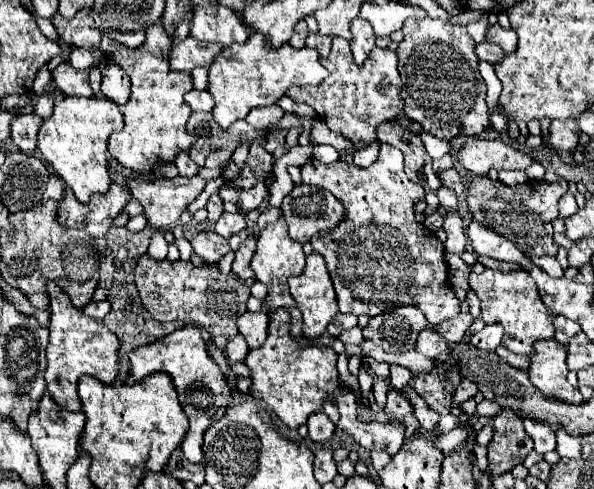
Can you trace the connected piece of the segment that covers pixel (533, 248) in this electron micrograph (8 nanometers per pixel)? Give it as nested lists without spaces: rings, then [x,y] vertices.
[[[471,175],[469,177],[469,189],[467,189],[467,203],[469,211],[475,221],[489,229],[497,229],[497,233],[503,233],[505,237],[511,237],[515,243],[521,245],[523,253],[527,251],[529,257],[543,257],[543,255],[557,255],[557,243],[553,241],[553,221],[559,217],[559,199],[567,191],[567,181],[559,178],[555,183],[547,181],[527,181],[523,185],[507,187],[501,181],[489,179],[489,175]]]

